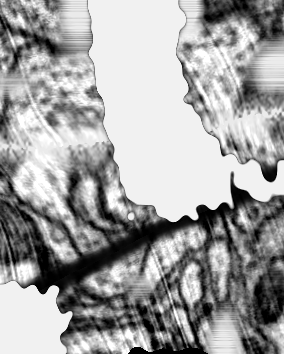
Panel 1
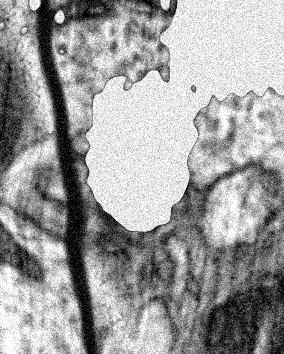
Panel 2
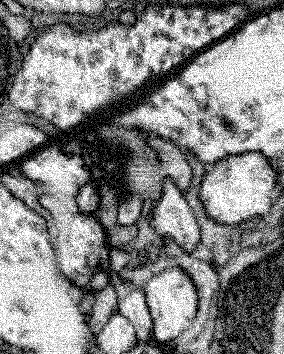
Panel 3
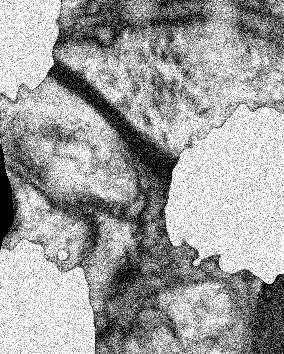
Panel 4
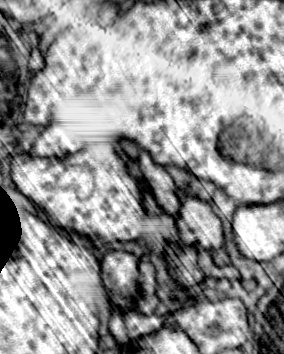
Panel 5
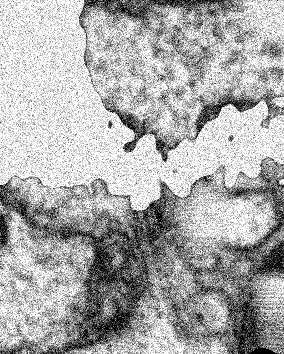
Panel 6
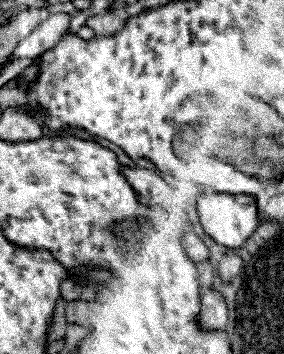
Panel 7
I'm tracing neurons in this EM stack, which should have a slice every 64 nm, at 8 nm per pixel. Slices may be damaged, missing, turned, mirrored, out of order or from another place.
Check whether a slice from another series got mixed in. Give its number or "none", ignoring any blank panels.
none

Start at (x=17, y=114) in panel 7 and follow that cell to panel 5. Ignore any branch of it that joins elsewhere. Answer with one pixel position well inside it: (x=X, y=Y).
(x=60, y=139)

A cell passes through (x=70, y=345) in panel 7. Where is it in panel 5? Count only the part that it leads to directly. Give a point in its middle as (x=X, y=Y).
(x=116, y=324)

